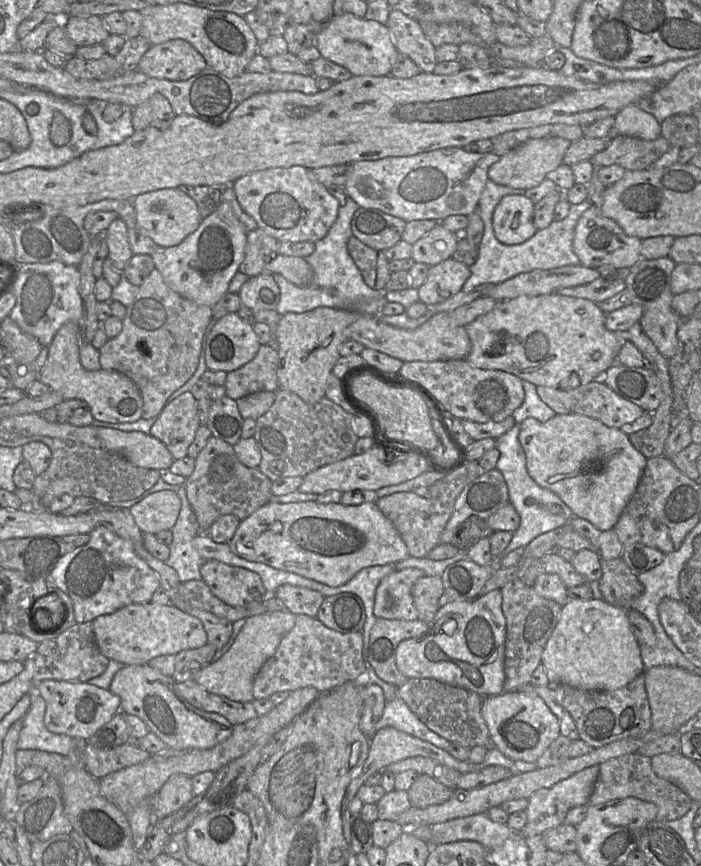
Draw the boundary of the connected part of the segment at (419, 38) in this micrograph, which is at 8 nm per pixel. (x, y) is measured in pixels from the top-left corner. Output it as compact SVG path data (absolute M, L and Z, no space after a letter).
M392 9L387 21L399 53L411 58L421 71L431 73L436 64L436 47L424 34L419 21L398 9Z

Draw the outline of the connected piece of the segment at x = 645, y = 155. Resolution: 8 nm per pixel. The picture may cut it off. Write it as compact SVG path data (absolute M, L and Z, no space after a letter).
M618 134L590 161L596 168L618 164L626 171L645 170L670 148L670 143L661 135L655 140L643 140Z

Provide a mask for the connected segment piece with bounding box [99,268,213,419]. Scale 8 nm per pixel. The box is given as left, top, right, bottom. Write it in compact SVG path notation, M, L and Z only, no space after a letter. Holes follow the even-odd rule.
M155 268L126 307L121 332L99 348L101 369L118 371L137 385L143 401L142 418L158 416L168 397L197 370L202 338L212 318L212 307L198 304L173 291ZM140 340L145 340L149 356L138 350Z

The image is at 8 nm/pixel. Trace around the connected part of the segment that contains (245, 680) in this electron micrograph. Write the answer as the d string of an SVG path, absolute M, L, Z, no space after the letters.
M274 611L246 618L245 624L229 650L218 660L200 670L193 681L209 693L225 696L232 701L252 702L253 682L265 664L276 652L283 637L294 627L296 615L289 611Z

